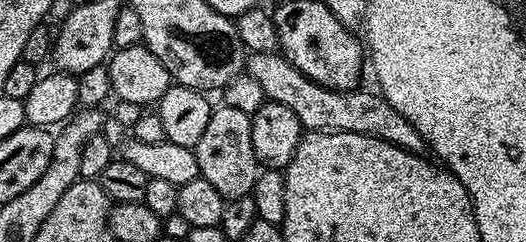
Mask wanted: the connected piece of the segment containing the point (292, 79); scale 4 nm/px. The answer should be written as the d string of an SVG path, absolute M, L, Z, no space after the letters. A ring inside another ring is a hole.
M277 52L252 53L247 60L247 74L263 86L266 100L274 100L287 106L287 110L292 110L295 118L299 118L302 129L311 132L358 132L377 136L380 140L398 144L408 152L420 153L426 147L419 130L415 130L415 126L411 126L411 122L407 122L407 118L403 118L403 114L399 114L399 110L395 110L395 106L387 103L385 97L376 91L336 92L327 86L319 86L319 82L307 78L307 74L299 71L284 54Z

